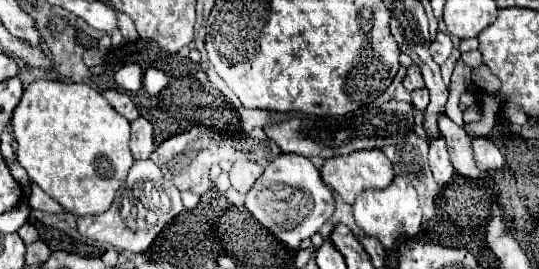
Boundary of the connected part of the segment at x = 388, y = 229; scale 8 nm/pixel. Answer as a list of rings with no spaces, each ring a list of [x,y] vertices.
[[[396,177],[386,189],[362,191],[354,203],[354,219],[364,235],[378,239],[386,249],[396,249],[400,241],[412,239],[418,233],[422,223],[422,211],[414,187],[406,179]]]

